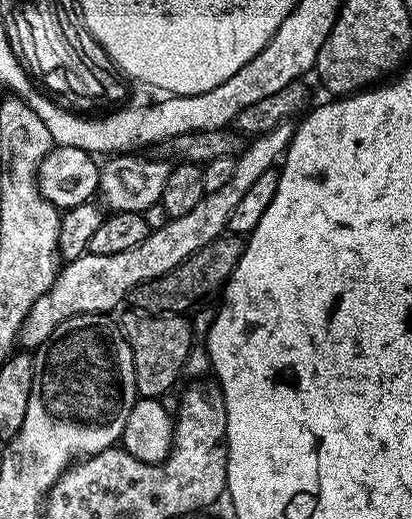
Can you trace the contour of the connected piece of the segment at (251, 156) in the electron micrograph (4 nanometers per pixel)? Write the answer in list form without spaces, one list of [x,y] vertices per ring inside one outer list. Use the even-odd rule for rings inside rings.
[[[287,121],[264,134],[257,135],[251,141],[253,143],[247,143],[237,155],[234,174],[225,187],[217,192],[205,194],[185,216],[171,218],[162,228],[151,231],[138,248],[128,248],[124,252],[116,252],[114,256],[86,253],[82,257],[76,257],[74,261],[65,263],[54,284],[30,308],[20,329],[19,345],[26,350],[39,349],[50,333],[54,332],[54,328],[70,316],[111,313],[112,309],[123,299],[125,301],[141,283],[165,275],[194,252],[198,252],[198,249],[221,237],[227,229],[229,216],[233,214],[234,208],[238,206],[247,189],[263,172],[273,169],[283,157],[289,143],[292,142],[294,130],[295,125]]]

